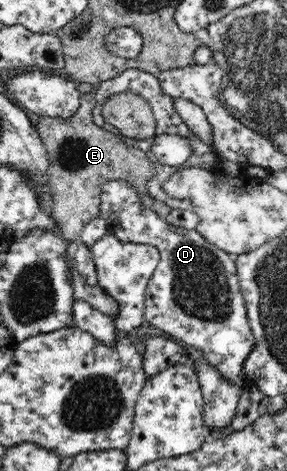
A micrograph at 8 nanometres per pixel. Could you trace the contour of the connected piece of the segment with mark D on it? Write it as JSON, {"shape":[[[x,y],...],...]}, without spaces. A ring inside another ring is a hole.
{"shape":[[[108,181],[99,198],[99,217],[105,219],[109,232],[123,242],[154,245],[161,255],[146,289],[146,322],[181,343],[192,345],[194,351],[202,351],[202,359],[227,383],[242,389],[249,386],[243,365],[256,345],[256,338],[252,334],[234,257],[212,245],[198,230],[168,224],[144,206],[138,192],[127,181]]]}

